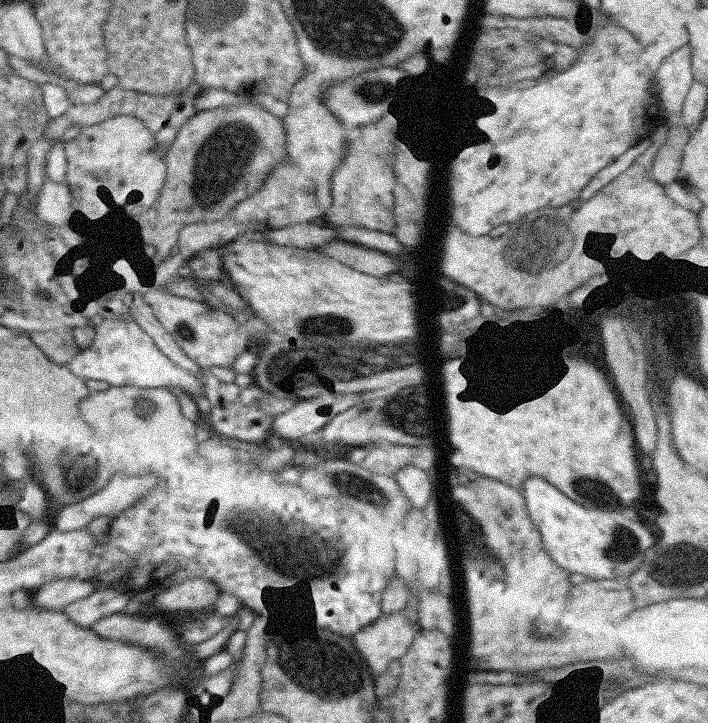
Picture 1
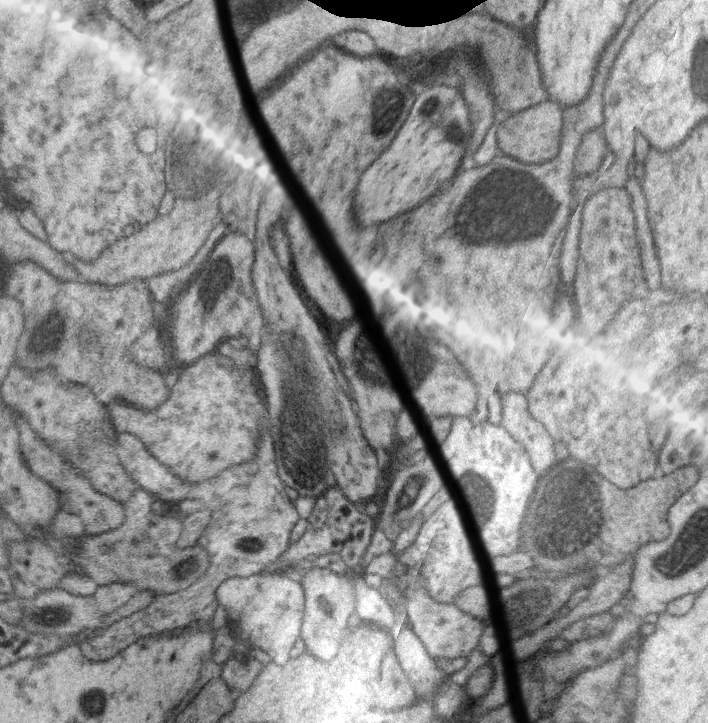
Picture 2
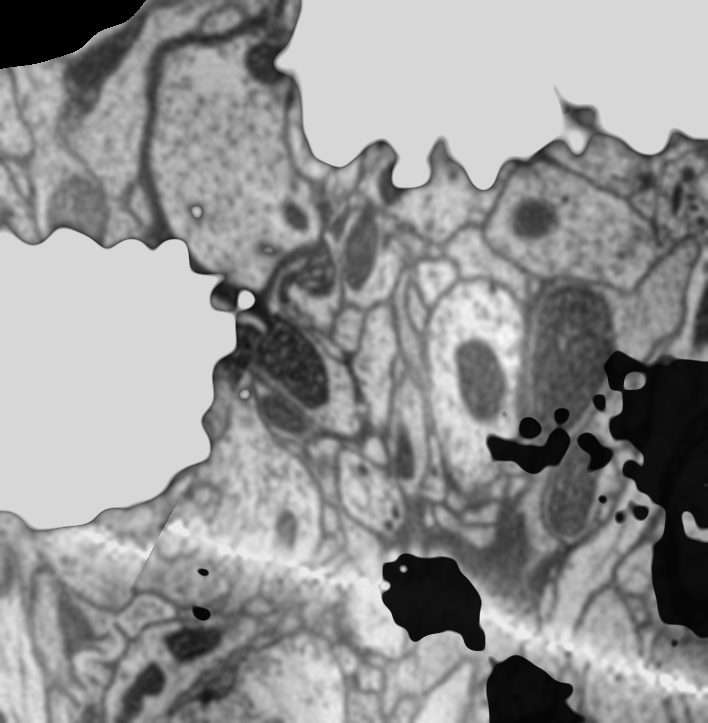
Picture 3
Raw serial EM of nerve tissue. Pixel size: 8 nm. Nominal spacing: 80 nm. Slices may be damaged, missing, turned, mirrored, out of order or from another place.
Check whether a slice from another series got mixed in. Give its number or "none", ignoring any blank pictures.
none

